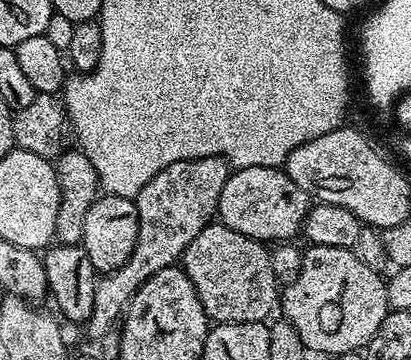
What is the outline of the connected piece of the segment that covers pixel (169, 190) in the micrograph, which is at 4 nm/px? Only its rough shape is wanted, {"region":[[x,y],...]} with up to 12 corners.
{"region":[[177,161],[135,196],[139,236],[98,280],[86,334],[120,322],[153,273],[216,218],[232,168]]}

